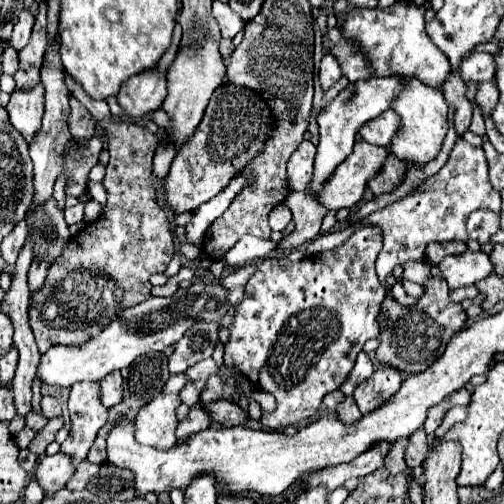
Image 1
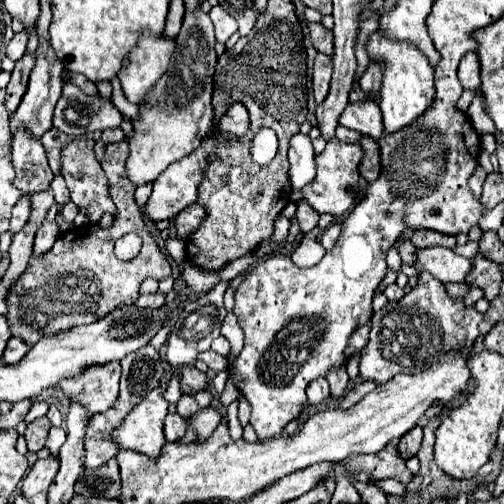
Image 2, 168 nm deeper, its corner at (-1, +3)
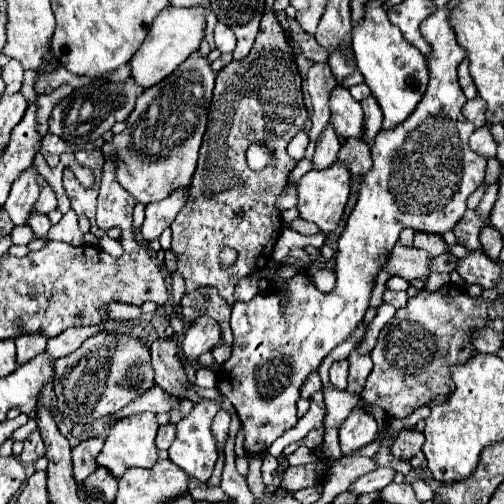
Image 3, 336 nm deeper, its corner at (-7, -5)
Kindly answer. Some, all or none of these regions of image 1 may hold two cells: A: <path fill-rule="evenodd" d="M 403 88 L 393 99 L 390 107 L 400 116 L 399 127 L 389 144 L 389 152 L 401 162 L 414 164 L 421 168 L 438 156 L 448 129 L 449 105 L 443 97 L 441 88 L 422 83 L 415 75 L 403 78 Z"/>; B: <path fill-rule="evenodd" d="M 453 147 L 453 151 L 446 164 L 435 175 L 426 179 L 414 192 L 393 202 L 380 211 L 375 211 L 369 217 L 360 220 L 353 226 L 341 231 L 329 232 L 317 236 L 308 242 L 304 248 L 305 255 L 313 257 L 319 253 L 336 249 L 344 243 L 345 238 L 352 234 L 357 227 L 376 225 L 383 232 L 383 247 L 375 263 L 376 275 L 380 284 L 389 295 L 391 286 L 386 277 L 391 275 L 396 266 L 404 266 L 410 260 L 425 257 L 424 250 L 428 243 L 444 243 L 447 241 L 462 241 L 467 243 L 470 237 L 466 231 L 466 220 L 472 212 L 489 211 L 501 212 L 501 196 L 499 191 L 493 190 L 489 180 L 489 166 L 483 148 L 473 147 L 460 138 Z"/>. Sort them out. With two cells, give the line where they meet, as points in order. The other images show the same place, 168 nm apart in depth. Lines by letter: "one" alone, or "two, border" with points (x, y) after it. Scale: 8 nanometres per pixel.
A: one
B: one

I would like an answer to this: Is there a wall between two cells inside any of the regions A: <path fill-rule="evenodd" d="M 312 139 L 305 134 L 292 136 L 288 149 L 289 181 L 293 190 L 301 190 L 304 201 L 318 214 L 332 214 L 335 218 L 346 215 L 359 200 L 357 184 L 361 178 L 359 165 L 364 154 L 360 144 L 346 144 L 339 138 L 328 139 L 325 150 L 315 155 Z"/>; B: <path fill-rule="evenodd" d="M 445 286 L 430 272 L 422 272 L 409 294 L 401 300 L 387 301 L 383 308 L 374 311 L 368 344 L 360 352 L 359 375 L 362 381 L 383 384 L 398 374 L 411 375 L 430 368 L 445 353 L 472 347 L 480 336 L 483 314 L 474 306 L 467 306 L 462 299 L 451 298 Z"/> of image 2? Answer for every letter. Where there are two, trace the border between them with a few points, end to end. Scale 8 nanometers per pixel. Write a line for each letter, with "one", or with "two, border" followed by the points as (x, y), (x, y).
A: two, border (316, 156), (315, 174), (301, 190)
B: one

